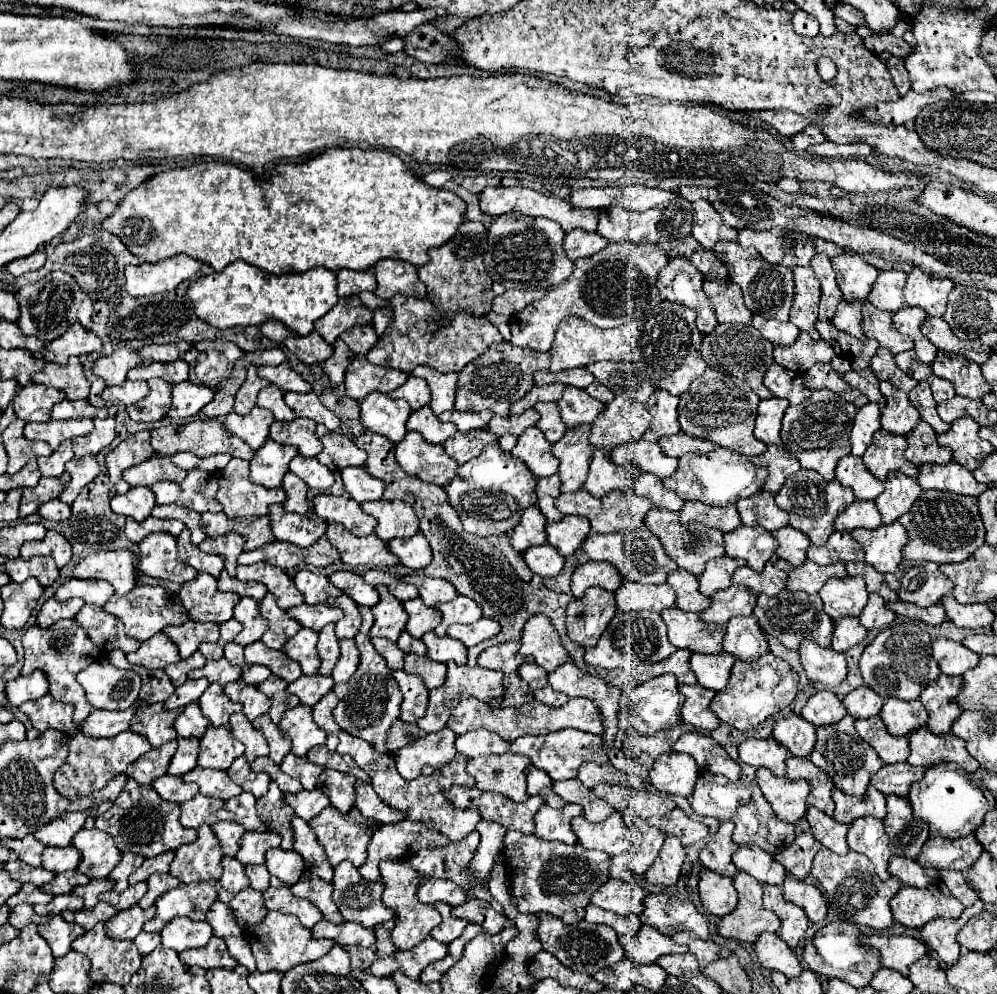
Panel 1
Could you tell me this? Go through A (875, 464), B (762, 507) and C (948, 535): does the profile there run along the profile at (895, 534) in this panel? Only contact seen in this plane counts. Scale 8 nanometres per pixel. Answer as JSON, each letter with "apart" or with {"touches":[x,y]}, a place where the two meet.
{"A":"apart","B":"apart","C":{"touches":[907,538]}}

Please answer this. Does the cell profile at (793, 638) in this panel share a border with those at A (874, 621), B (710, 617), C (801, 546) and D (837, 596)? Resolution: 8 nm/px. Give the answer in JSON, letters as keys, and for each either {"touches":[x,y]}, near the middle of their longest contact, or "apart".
{"A":"apart","B":{"touches":[755,604]},"C":"apart","D":{"touches":[824,608]}}

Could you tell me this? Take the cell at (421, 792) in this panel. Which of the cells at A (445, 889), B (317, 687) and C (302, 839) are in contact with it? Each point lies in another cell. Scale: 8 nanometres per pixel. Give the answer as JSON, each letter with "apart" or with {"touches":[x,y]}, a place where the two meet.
{"A":"apart","B":"apart","C":"apart"}

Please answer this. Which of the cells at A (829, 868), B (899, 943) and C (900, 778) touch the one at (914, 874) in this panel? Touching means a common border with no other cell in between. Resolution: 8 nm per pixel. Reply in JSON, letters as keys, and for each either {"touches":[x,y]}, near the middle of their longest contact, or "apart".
{"A":{"touches":[898,878]},"B":"apart","C":"apart"}

